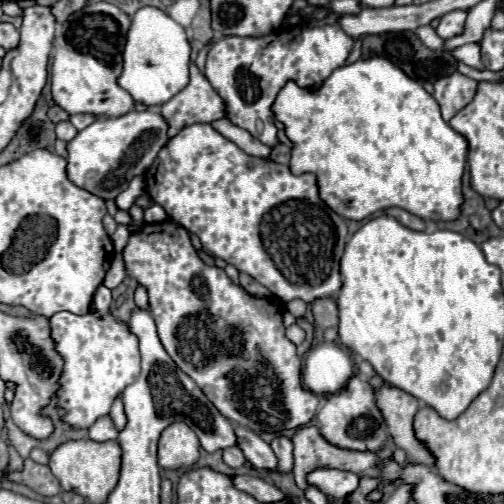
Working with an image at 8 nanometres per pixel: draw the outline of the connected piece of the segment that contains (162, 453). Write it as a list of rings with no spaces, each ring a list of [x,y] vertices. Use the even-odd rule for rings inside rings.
[[[186,422],[170,424],[158,442],[157,459],[162,468],[187,469],[198,460],[198,438]]]

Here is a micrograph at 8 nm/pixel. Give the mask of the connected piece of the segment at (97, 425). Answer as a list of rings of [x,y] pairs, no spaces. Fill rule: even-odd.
[[[102,416],[98,418],[90,430],[88,430],[88,438],[94,442],[108,442],[108,440],[116,440],[118,438],[118,430],[114,428],[110,416]]]

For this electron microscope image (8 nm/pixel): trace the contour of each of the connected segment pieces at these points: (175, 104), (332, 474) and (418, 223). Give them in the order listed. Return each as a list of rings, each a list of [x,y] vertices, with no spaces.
[[[196,64],[190,66],[190,84],[180,90],[172,100],[168,100],[160,114],[170,124],[168,136],[172,138],[184,126],[206,122],[212,124],[220,118],[226,118],[226,104],[220,94],[210,86],[204,74],[198,72]]]
[[[320,468],[320,470],[314,470],[312,474],[308,474],[308,482],[318,486],[324,494],[334,496],[336,500],[342,500],[344,496],[352,494],[358,488],[360,478],[352,472]]]
[[[388,208],[388,210],[384,210],[384,214],[394,216],[400,224],[404,224],[404,226],[408,226],[408,228],[412,228],[412,230],[424,230],[424,228],[426,228],[424,220],[420,220],[418,216],[410,214],[410,212],[402,210],[402,208]]]

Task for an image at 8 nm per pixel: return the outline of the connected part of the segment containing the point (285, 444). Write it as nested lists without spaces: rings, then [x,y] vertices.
[[[276,436],[270,442],[276,458],[278,458],[278,472],[290,472],[292,470],[292,442],[286,436]]]

